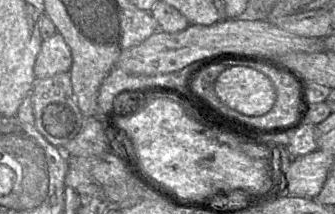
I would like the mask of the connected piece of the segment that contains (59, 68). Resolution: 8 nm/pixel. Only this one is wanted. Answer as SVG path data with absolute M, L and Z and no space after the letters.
M56 32L51 38L43 40L34 65L36 80L70 72L71 66L71 50L60 33Z

